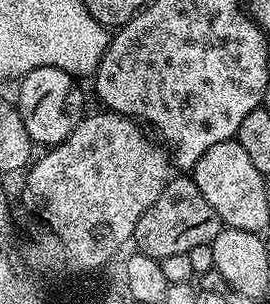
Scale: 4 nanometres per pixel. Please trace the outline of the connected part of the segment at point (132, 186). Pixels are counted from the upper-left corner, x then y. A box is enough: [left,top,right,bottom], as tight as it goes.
[22,113,172,270]

